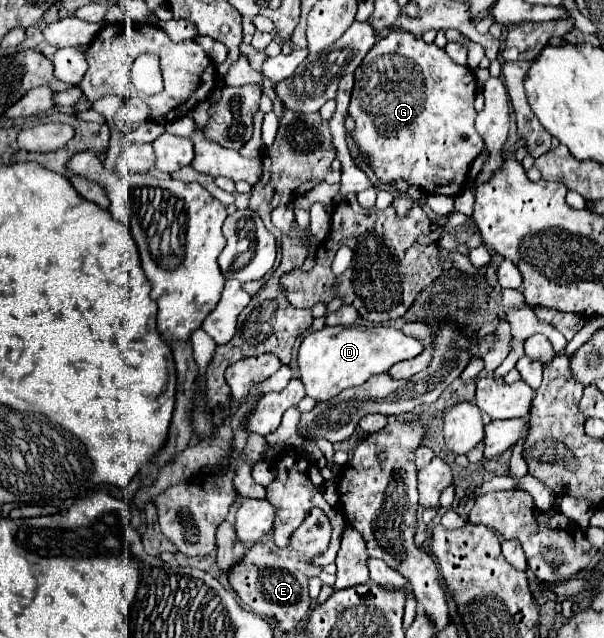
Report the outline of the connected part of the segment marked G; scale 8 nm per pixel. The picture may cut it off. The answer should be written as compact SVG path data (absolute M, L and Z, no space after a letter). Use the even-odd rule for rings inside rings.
M391 29L385 37L377 39L373 51L365 55L361 67L355 71L355 87L349 105L349 113L357 123L353 139L361 151L373 155L369 157L373 173L383 183L393 183L401 177L411 185L423 187L425 193L455 197L465 187L471 163L483 151L483 139L475 131L473 99L475 75L469 67L453 63L445 49L435 43L425 43L407 31Z

